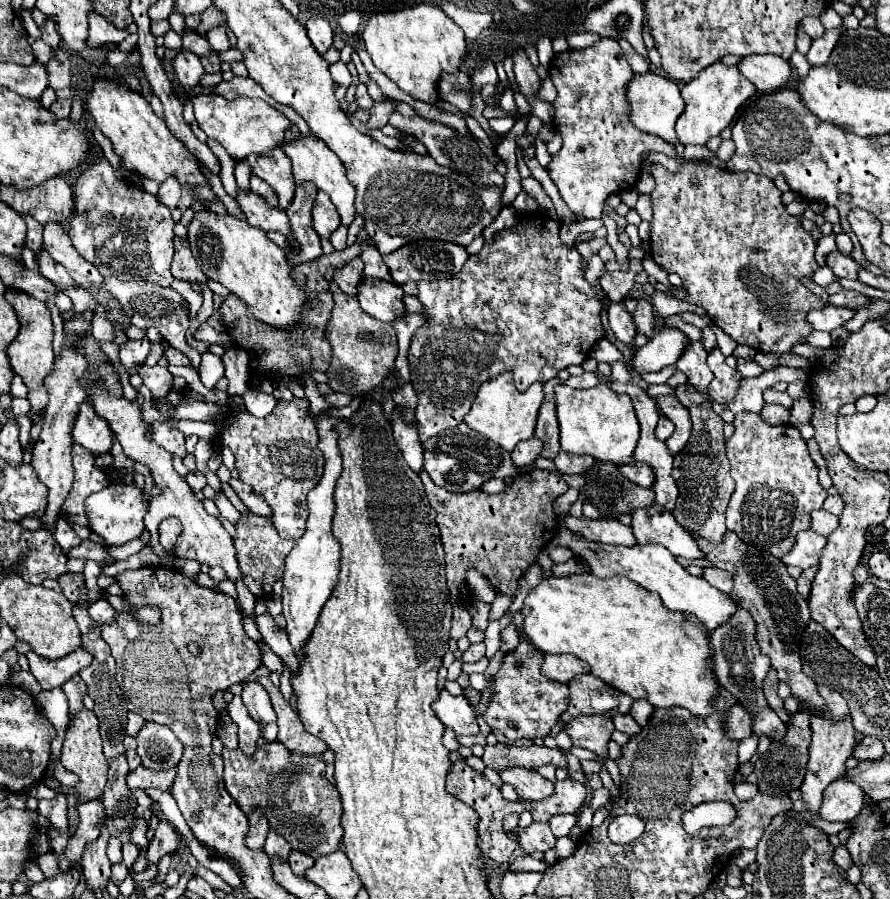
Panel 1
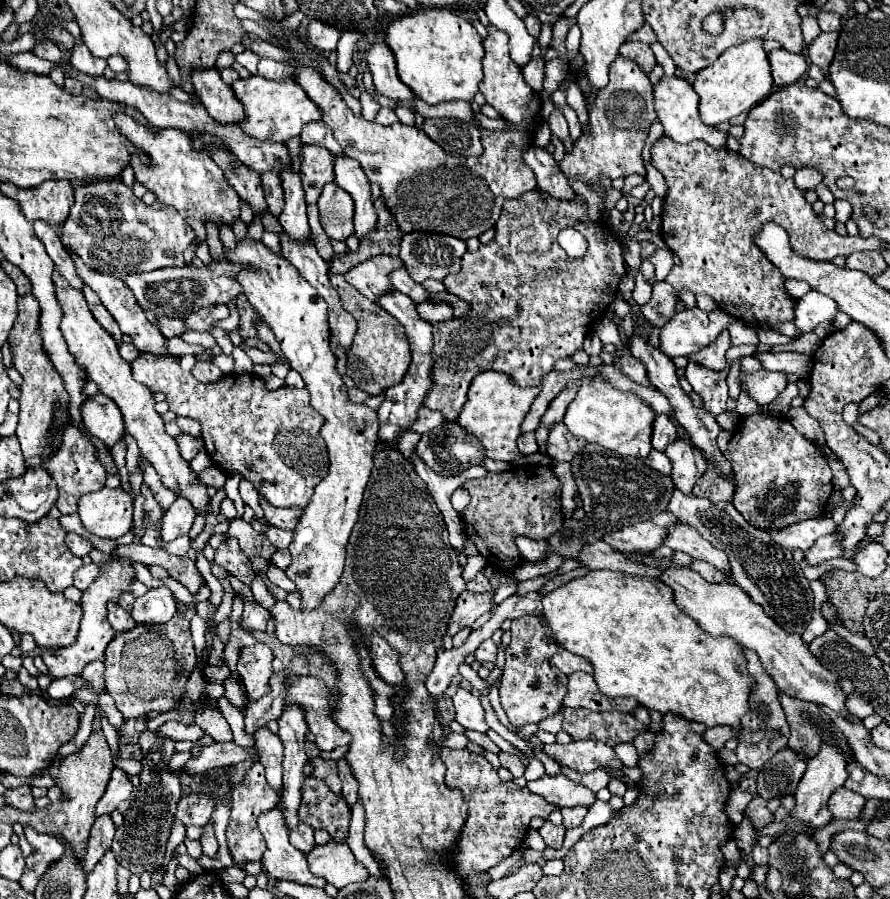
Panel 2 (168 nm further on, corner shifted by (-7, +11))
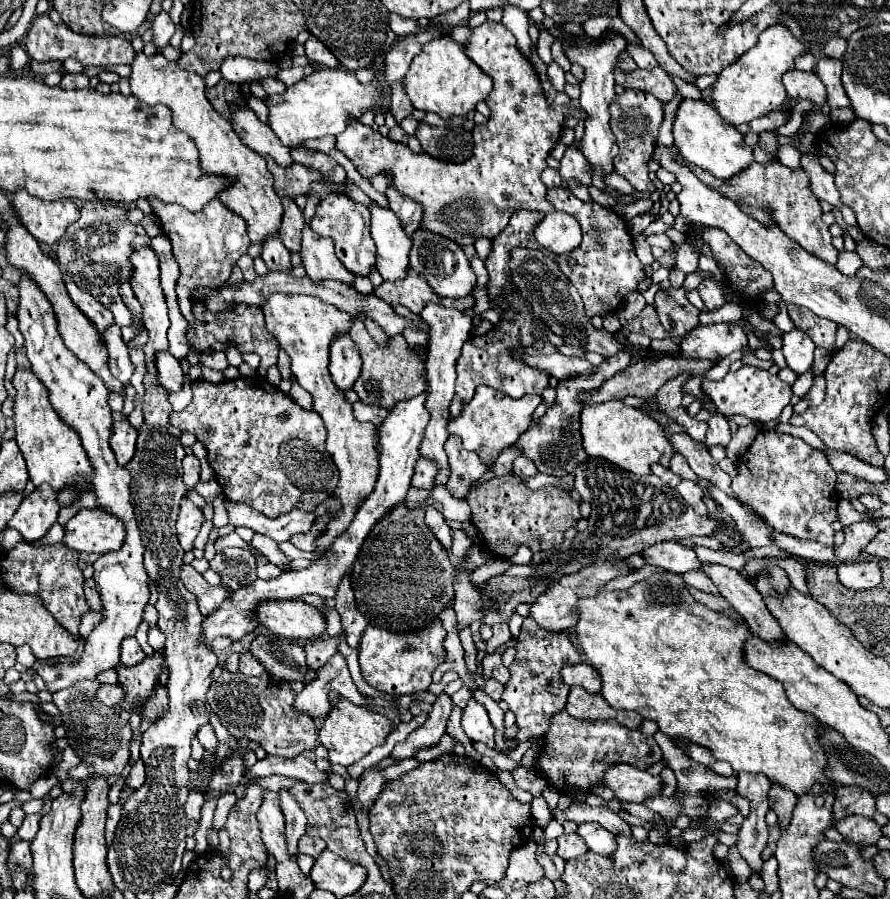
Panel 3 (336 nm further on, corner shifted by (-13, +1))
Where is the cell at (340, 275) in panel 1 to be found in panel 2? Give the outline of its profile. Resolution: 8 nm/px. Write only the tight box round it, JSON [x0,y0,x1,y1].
[346,255,404,301]

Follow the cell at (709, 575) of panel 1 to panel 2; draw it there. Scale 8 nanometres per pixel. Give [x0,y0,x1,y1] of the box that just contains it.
[690,561,724,583]

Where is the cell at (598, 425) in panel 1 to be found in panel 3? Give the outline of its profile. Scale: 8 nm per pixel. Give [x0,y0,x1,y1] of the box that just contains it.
[580,401,674,475]

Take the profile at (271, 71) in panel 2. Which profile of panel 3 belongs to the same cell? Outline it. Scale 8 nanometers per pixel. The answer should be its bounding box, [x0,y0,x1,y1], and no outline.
[276,67,312,87]

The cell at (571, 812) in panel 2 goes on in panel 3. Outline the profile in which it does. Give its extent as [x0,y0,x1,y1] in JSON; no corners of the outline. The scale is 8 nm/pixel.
[576,823,616,855]

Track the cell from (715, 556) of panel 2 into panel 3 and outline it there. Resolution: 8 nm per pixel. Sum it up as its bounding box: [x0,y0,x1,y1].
[700,563,784,643]

